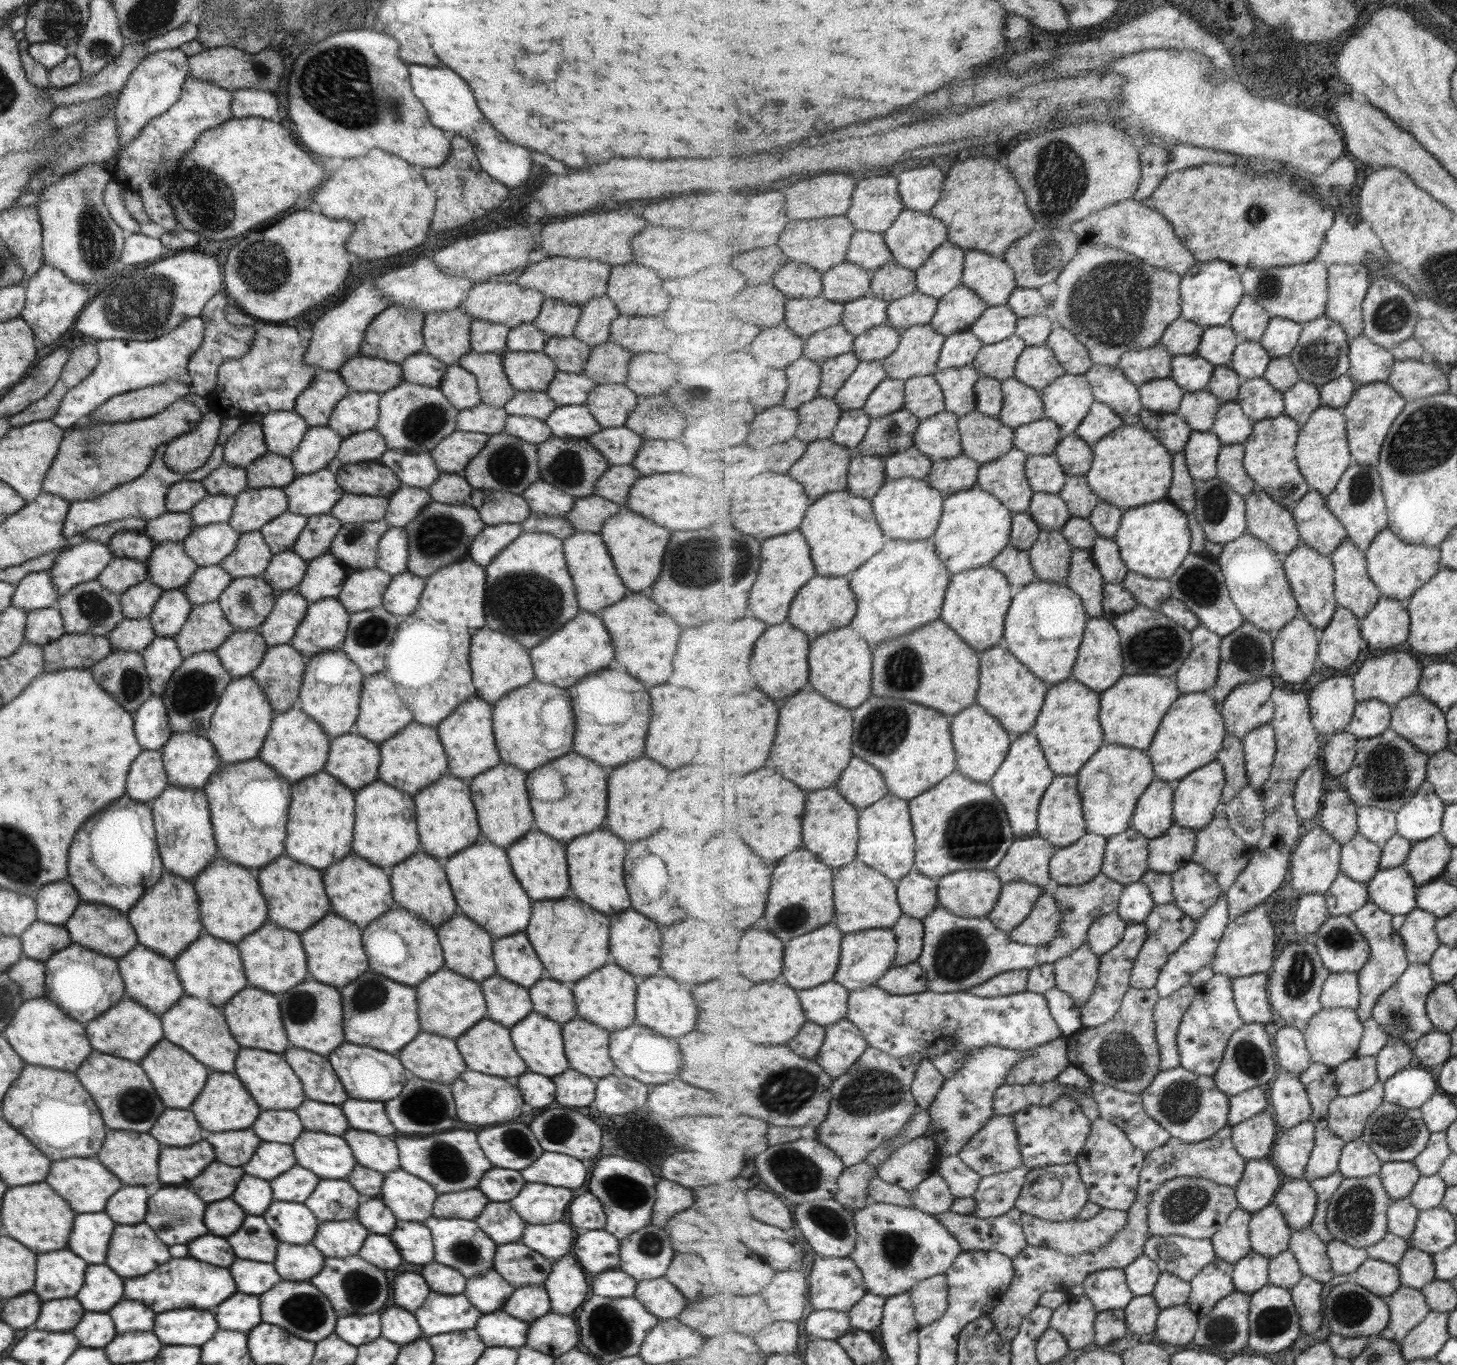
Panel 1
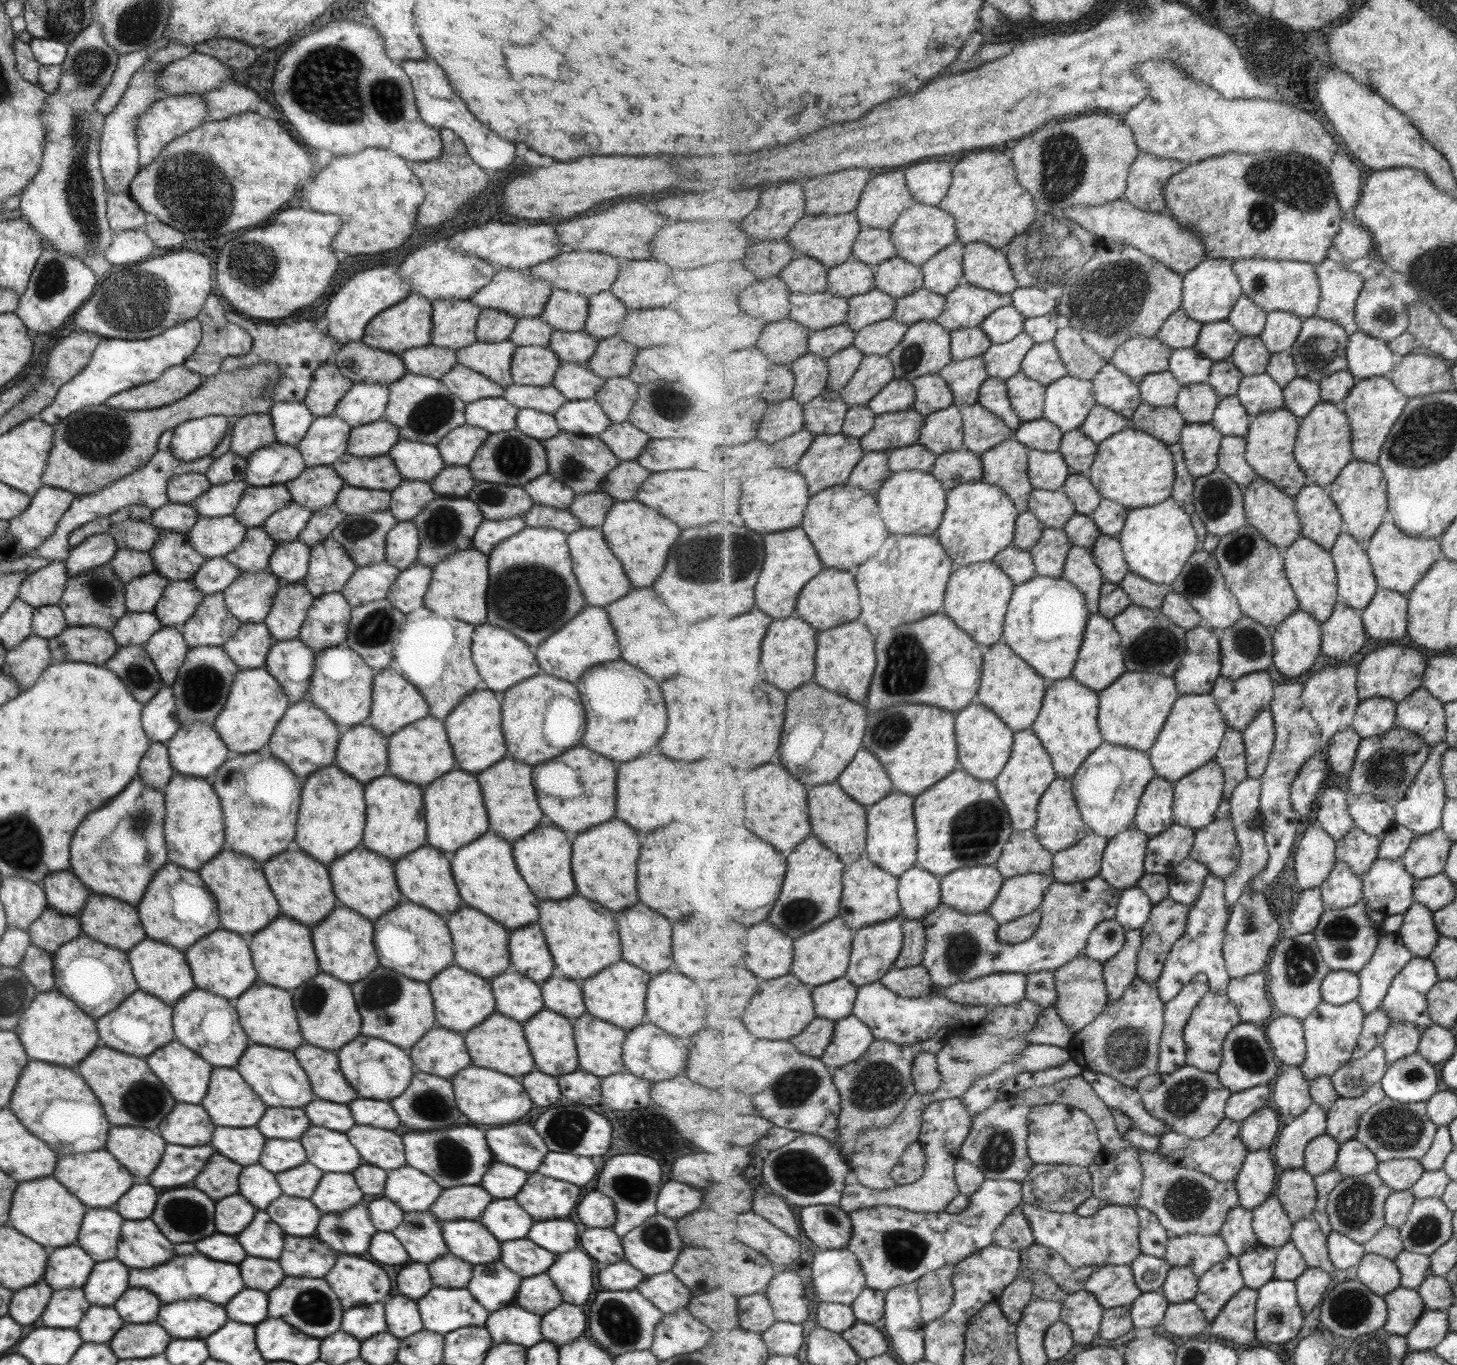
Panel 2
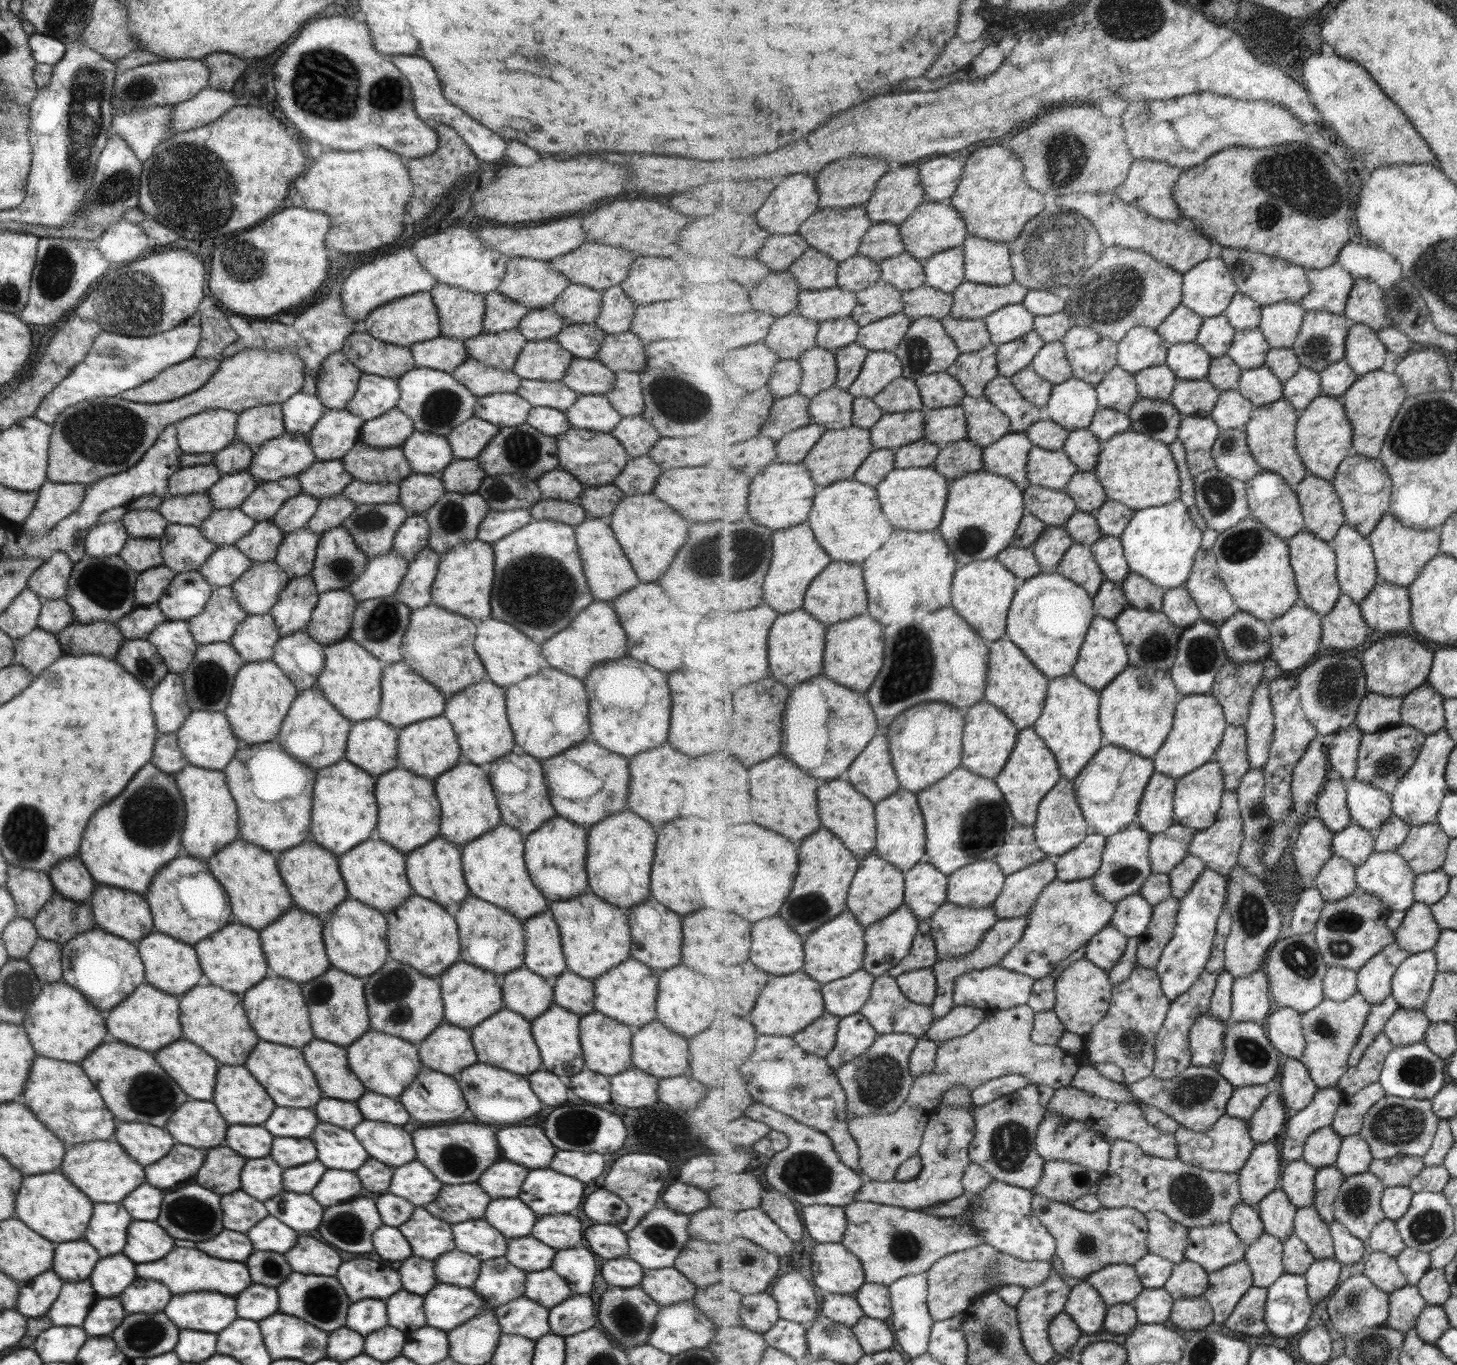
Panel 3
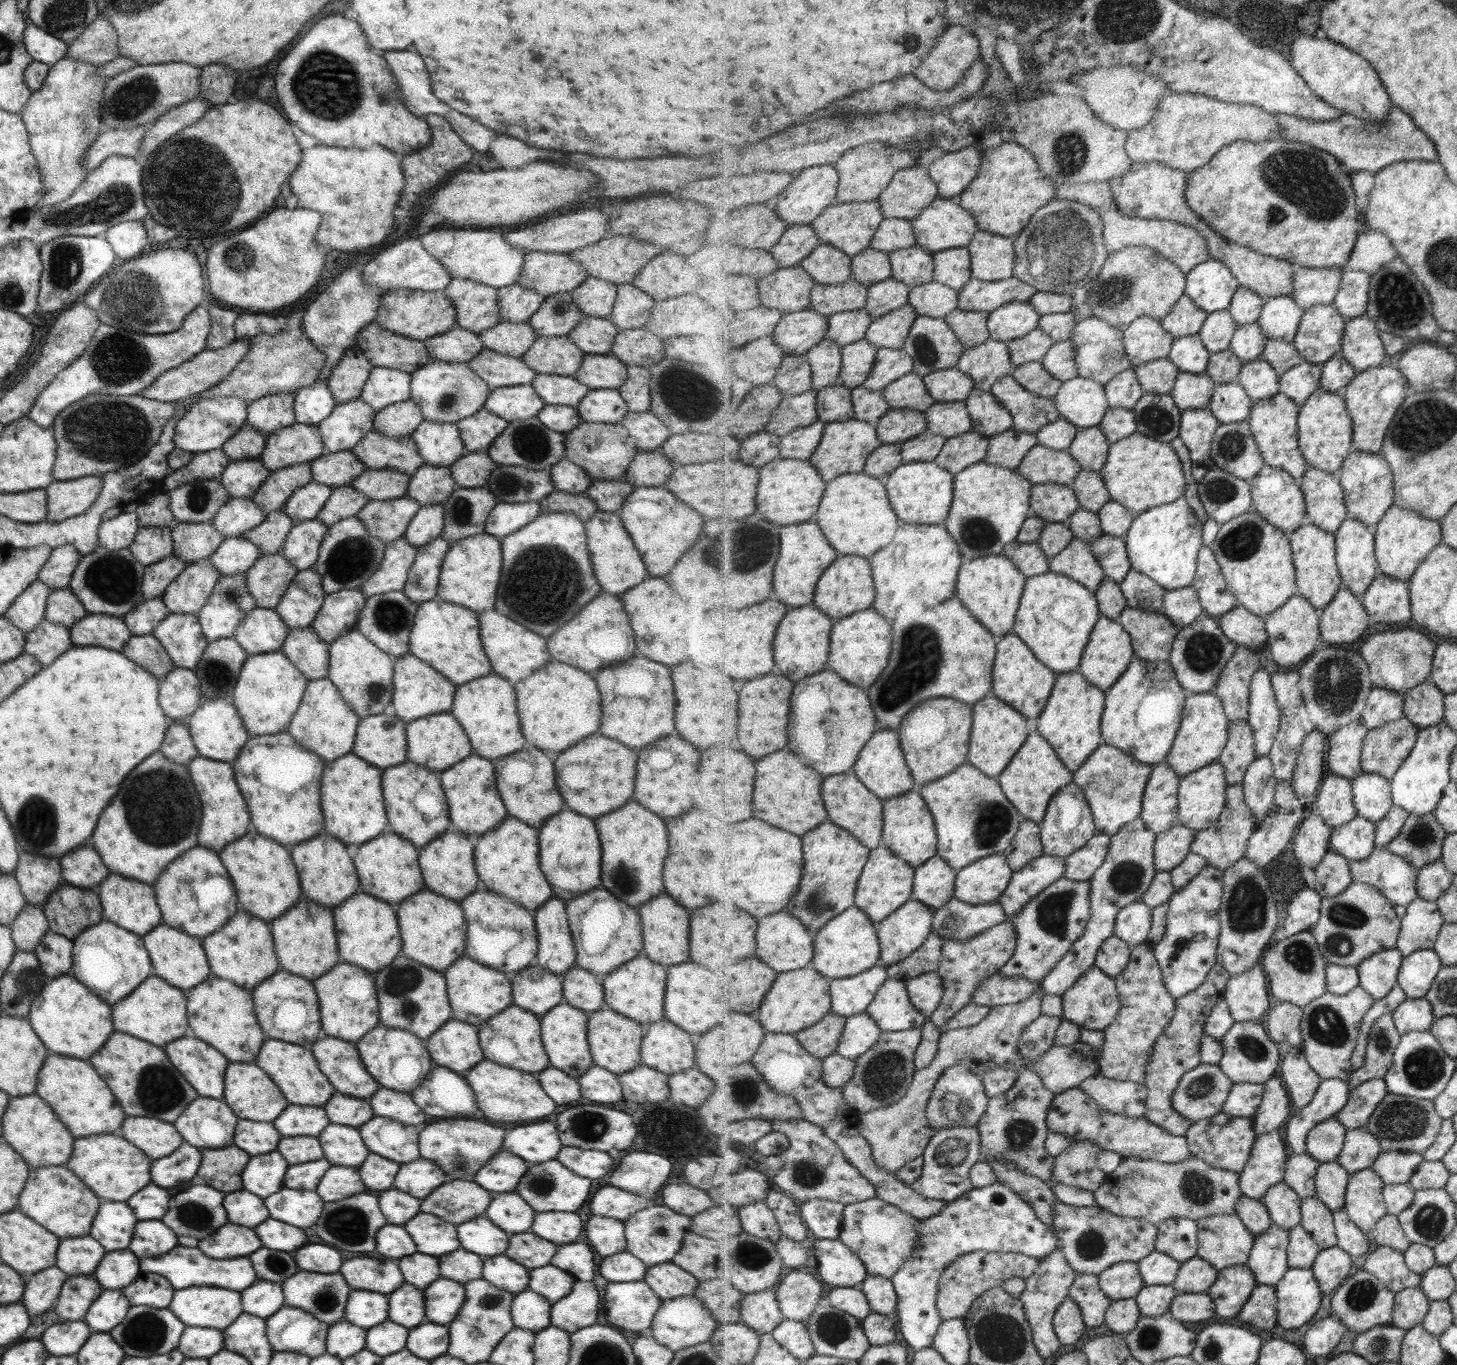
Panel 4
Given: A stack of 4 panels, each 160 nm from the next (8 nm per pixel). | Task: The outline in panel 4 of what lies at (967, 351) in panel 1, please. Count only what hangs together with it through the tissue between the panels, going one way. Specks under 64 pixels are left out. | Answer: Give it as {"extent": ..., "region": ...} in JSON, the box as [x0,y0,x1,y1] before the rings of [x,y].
{"extent":[944,310,990,348],"region":[[[961,310],[950,312],[944,319],[955,331],[965,348],[973,348],[990,339],[989,312]]]}

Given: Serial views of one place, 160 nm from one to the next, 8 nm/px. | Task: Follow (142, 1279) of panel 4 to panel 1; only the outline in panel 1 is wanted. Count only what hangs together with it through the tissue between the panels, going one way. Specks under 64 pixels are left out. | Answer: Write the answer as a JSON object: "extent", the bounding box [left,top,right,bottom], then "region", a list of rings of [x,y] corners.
{"extent":[106,1298,155,1335],"region":[[[122,1298],[106,1313],[111,1317],[116,1335],[153,1329],[155,1313],[142,1302]]]}

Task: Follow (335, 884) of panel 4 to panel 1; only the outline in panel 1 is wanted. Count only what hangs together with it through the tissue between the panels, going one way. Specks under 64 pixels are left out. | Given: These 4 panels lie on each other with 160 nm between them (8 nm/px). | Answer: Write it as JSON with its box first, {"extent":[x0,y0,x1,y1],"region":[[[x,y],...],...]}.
{"extent":[256,854,331,933],"region":[[[284,854],[259,869],[256,881],[267,907],[267,922],[280,928],[300,933],[331,912],[321,871],[299,864]]]}

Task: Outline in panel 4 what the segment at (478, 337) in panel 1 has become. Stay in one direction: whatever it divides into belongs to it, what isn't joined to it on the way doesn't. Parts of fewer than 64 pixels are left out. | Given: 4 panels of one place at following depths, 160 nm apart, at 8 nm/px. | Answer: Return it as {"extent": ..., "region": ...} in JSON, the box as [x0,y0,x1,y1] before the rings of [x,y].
{"extent":[496,282,543,322],"region":[[[516,282],[496,289],[499,322],[526,322],[543,300],[536,292]]]}

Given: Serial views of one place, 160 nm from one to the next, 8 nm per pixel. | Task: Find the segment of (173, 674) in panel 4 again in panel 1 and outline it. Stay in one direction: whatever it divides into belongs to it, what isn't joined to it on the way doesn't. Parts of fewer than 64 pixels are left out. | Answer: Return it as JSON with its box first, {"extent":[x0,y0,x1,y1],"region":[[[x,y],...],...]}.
{"extent":[132,694,172,751],"region":[[[152,694],[132,718],[135,740],[142,750],[159,751],[172,735],[162,697]]]}

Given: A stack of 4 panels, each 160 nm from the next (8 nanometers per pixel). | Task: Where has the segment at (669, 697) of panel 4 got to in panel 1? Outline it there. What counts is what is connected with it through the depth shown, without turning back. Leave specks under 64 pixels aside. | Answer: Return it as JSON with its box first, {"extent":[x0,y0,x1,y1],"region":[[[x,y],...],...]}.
{"extent":[567,675,649,767],"region":[[[587,675],[567,689],[575,716],[572,744],[579,756],[599,766],[615,767],[631,762],[643,754],[643,738],[649,718],[649,698],[639,682],[637,692],[611,690],[601,676]]]}

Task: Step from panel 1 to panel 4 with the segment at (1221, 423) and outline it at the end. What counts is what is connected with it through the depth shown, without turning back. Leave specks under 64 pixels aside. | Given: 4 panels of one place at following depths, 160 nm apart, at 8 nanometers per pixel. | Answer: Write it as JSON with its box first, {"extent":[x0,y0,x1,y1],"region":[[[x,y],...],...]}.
{"extent":[1210,382,1255,424],"region":[[[1240,382],[1217,385],[1210,409],[1222,424],[1243,422],[1250,418],[1255,401]]]}

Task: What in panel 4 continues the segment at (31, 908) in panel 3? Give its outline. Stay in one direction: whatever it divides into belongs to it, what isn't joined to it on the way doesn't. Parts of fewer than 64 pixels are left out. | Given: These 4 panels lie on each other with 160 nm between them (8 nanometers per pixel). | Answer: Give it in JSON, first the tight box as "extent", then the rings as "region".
{"extent":[12,852,60,907],"region":[[[18,852],[12,875],[26,904],[42,907],[49,895],[60,885],[60,866],[57,858]]]}

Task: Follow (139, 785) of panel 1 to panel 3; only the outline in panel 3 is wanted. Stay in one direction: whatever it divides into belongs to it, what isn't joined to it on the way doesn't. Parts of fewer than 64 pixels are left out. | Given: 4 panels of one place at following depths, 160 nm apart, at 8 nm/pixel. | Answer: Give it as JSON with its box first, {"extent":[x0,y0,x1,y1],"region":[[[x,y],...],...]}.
{"extent":[151,734,187,775],"region":[[[159,734],[153,743],[151,764],[163,774],[173,775],[187,764],[177,746],[175,734]]]}

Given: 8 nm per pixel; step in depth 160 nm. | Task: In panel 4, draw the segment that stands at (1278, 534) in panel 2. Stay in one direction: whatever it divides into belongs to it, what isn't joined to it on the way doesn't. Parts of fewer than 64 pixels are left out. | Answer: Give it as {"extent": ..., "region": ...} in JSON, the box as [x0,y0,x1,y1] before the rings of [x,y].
{"extent":[1249,465,1308,533],"region":[[[1265,465],[1257,477],[1249,480],[1252,490],[1253,509],[1263,515],[1272,525],[1286,533],[1294,533],[1308,521],[1306,494],[1294,476],[1283,469]]]}

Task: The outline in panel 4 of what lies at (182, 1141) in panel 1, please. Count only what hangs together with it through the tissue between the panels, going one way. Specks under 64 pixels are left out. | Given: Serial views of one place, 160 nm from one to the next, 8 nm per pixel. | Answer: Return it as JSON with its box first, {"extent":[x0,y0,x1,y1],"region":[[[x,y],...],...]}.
{"extent":[173,1097,237,1148],"region":[[[198,1097],[181,1111],[173,1127],[195,1148],[223,1148],[233,1145],[237,1120],[223,1102]]]}

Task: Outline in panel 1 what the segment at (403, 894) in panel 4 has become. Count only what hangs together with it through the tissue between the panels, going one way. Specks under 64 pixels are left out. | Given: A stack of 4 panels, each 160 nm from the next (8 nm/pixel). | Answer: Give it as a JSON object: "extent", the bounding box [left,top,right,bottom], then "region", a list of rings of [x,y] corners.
{"extent":[321,853,395,930],"region":[[[349,853],[341,860],[330,864],[321,873],[331,912],[361,930],[375,920],[375,917],[395,907],[387,871],[373,866],[355,853]]]}

